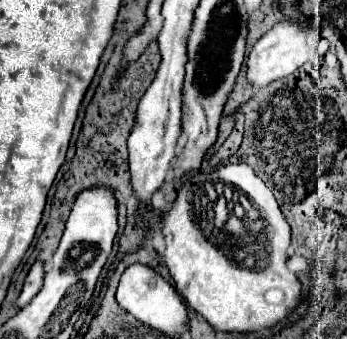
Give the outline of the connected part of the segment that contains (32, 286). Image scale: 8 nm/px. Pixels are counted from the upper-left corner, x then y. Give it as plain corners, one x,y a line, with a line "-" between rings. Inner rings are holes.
36,262
36,264
30,268
30,272
26,274
22,292
20,292
20,296
16,298
16,308
24,308
24,306
38,294
38,290
42,288
42,280
44,280
44,268
42,268
40,262

